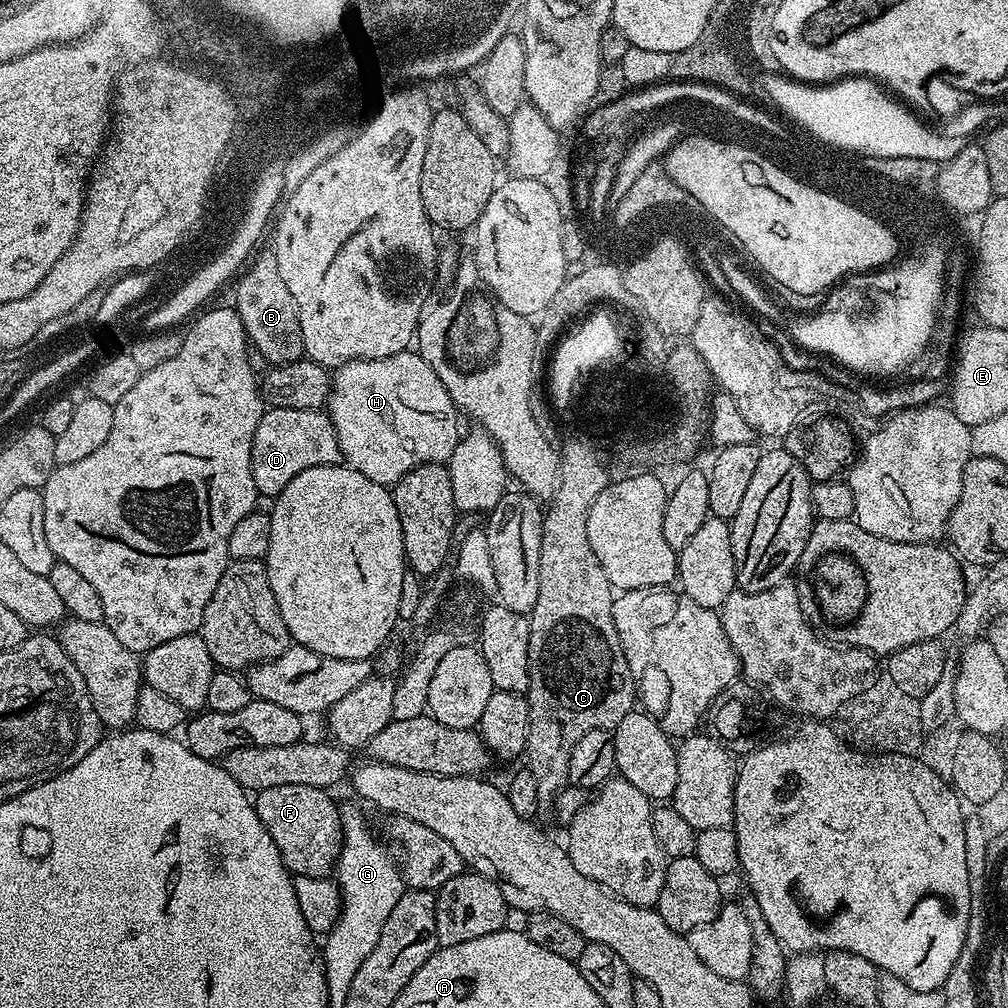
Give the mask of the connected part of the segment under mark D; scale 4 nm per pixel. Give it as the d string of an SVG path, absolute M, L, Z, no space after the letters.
M269 407L254 430L252 443L252 473L254 486L261 497L275 498L279 492L286 490L302 470L314 466L339 464L342 457L336 431L327 411L319 408L310 410L290 410L289 408Z

